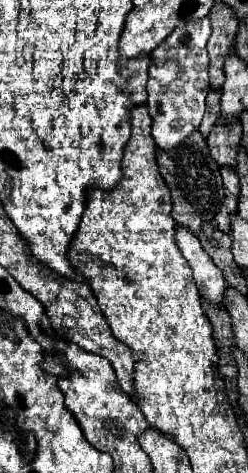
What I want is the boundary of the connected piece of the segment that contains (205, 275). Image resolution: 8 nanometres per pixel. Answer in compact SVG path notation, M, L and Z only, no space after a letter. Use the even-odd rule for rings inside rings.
M176 224L176 244L192 268L194 282L200 294L210 304L220 306L226 290L226 280L222 278L222 272L218 270L218 266L214 266L214 262L210 262L208 254L202 250L200 240L194 234L190 234L190 230Z

